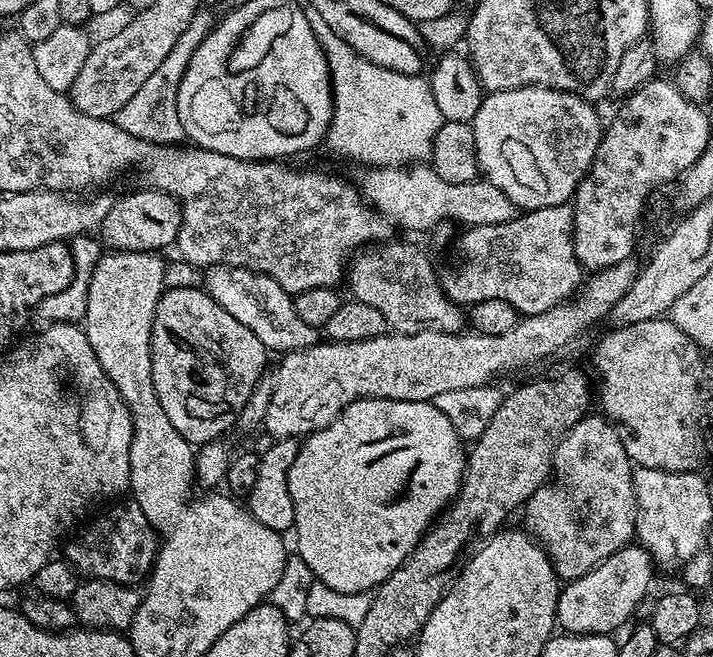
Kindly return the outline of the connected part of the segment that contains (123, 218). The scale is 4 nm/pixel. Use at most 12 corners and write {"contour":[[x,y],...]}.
{"contour":[[144,186],[102,218],[113,252],[163,253],[182,226],[180,202]]}

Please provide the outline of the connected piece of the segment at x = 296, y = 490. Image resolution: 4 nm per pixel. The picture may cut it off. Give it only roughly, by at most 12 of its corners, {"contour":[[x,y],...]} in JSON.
{"contour":[[356,400],[290,466],[295,551],[371,593],[464,481],[426,400]]}

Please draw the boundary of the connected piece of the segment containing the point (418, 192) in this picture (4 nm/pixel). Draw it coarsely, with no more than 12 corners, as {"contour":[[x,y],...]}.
{"contour":[[369,167],[364,199],[397,229],[498,225],[520,214],[483,178]]}

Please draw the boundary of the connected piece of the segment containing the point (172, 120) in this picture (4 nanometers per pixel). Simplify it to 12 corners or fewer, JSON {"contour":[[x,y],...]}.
{"contour":[[200,7],[162,66],[116,112],[148,144],[185,139],[178,86],[213,27]]}

